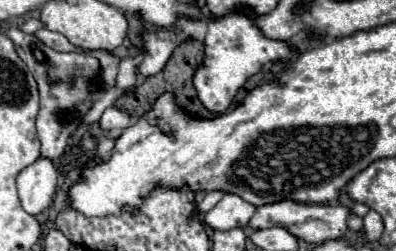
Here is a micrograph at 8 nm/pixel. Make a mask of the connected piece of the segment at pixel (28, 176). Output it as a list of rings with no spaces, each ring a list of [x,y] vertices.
[[[38,158],[18,174],[18,196],[28,214],[42,214],[54,198],[58,170],[50,158]]]

